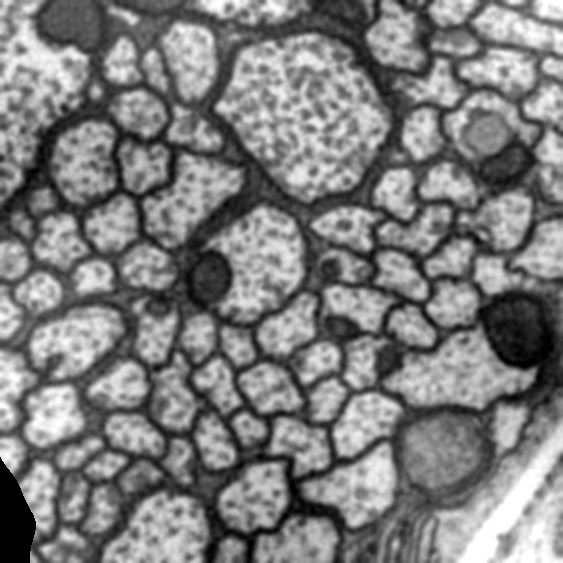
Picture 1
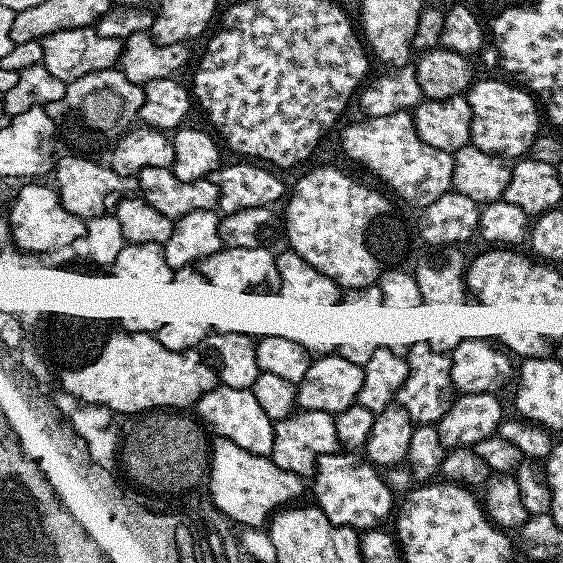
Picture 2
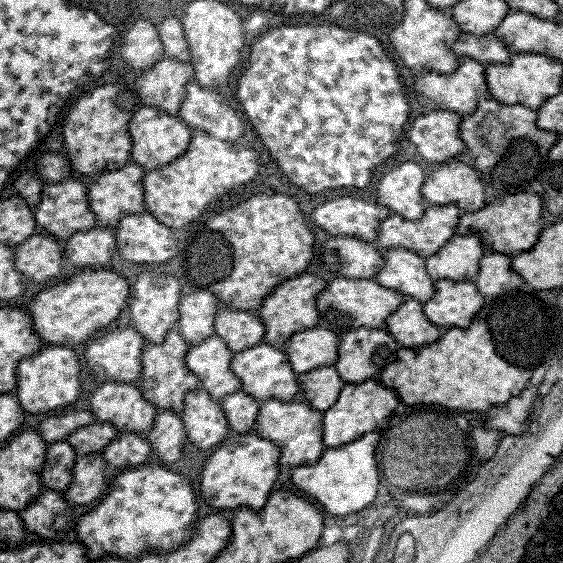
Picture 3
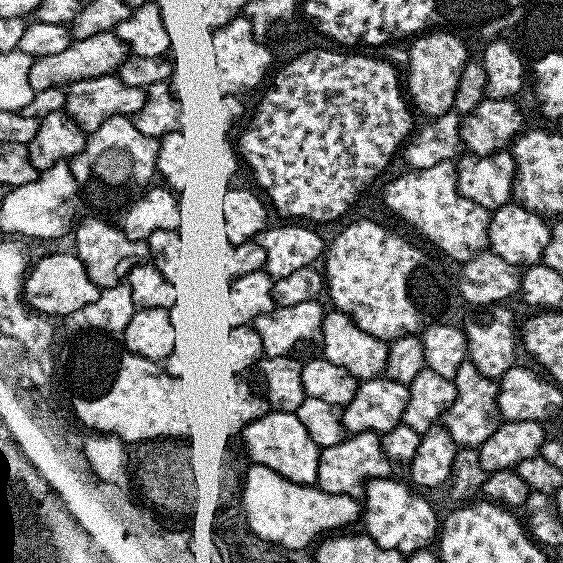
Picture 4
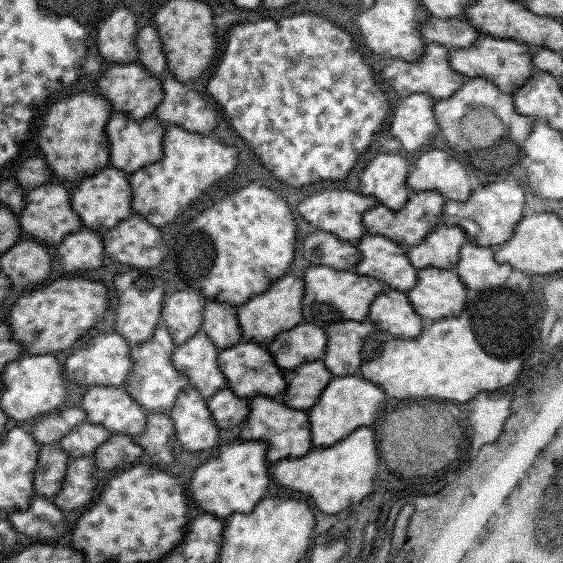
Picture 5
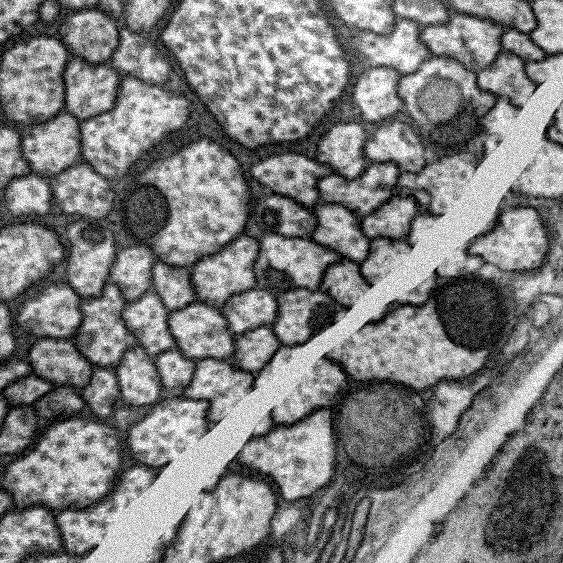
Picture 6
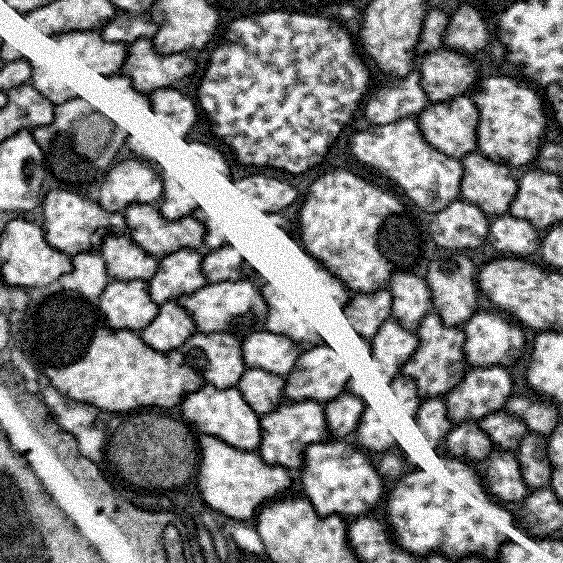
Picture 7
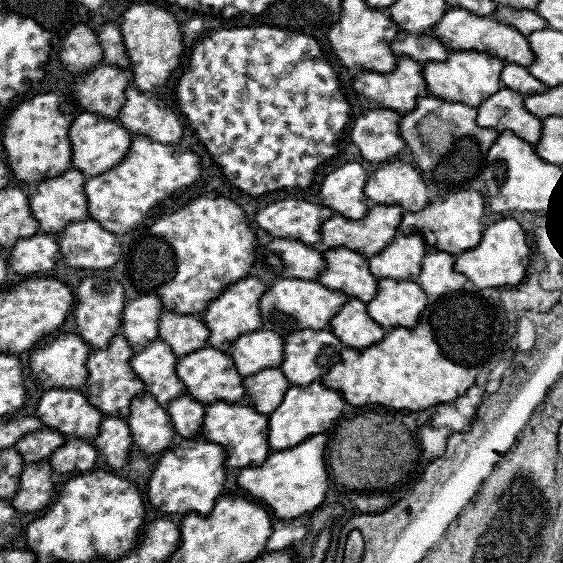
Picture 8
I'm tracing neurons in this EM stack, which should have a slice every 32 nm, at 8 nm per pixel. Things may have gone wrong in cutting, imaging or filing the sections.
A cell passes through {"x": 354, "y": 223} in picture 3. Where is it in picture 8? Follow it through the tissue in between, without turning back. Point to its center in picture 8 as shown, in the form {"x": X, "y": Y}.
{"x": 292, "y": 218}

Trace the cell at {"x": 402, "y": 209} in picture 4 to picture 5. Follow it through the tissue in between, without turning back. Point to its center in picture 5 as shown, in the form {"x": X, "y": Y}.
{"x": 192, "y": 163}

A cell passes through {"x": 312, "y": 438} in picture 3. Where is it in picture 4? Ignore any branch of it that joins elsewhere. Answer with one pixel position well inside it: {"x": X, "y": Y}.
{"x": 341, "y": 471}

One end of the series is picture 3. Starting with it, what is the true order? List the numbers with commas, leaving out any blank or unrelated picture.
3, 8, 7, 2, 6, 1, 5, 4

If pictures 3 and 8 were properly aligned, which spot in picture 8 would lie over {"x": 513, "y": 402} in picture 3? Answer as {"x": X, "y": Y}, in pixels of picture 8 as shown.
{"x": 460, "y": 400}

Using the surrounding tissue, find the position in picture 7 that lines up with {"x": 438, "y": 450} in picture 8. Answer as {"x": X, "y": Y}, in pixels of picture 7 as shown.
{"x": 86, "y": 450}

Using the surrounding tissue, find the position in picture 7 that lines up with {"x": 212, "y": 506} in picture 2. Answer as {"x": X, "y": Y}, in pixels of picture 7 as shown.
{"x": 202, "y": 503}

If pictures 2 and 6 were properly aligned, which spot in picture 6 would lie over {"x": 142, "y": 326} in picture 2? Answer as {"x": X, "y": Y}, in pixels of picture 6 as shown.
{"x": 407, "y": 298}

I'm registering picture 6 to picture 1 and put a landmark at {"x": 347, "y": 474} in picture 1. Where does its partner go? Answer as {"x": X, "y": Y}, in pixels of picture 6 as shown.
{"x": 284, "y": 441}

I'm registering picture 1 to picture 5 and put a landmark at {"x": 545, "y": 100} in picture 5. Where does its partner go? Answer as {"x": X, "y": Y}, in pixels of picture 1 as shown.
{"x": 549, "y": 105}

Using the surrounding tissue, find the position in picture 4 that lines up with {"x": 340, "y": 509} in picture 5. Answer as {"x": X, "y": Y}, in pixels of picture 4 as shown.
{"x": 283, "y": 545}

